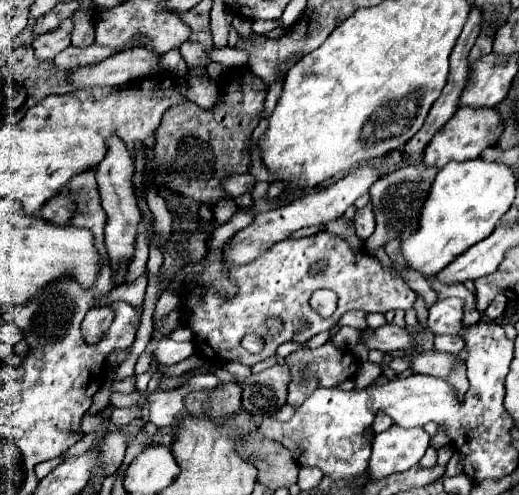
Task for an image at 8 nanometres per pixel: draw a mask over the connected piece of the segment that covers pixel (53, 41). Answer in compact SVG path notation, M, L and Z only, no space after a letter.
M68 18L56 30L34 38L34 42L32 42L34 56L38 60L54 60L56 54L60 54L62 50L66 50L70 46L70 30L72 30L72 20Z

